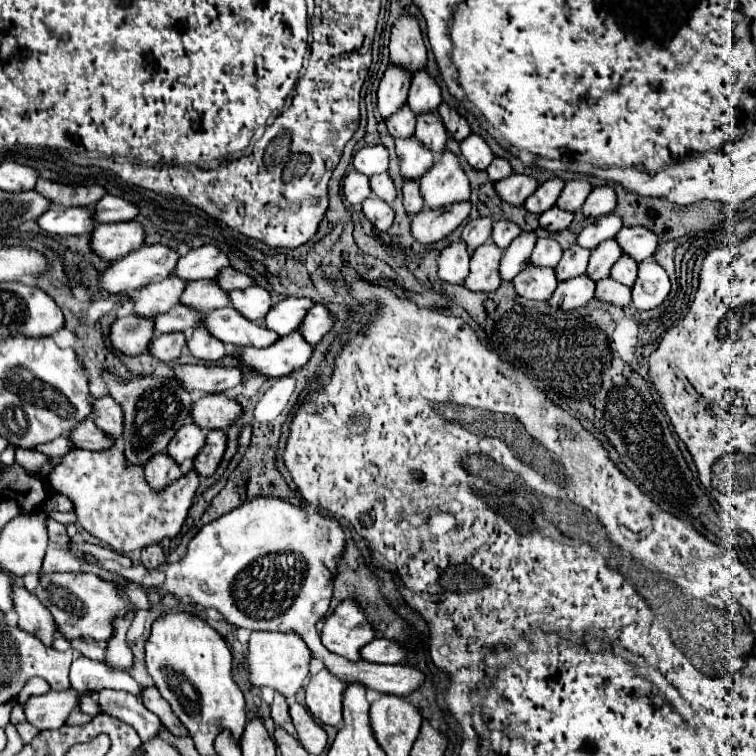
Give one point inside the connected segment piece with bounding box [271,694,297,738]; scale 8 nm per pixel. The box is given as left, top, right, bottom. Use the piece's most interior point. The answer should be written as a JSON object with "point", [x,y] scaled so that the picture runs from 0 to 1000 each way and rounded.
{"point":[369,942]}

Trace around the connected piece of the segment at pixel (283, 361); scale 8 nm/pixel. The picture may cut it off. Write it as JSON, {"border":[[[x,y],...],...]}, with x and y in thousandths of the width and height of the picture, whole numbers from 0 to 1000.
{"border":[[[388,439],[369,447],[356,460],[313,460],[308,471],[321,484],[329,484],[335,492],[351,500],[372,500],[385,495],[390,487],[403,484],[411,466],[414,458],[409,458],[398,442]]]}

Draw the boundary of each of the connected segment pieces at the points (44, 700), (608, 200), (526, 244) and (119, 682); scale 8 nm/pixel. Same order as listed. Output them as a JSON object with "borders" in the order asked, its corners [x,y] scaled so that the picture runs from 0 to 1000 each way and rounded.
{"borders":[[[[67,913],[54,921],[41,921],[30,931],[36,955],[44,958],[49,966],[81,963],[97,937],[102,937],[102,918],[97,913],[86,915]]],[[[792,246],[792,249],[782,251],[782,257],[776,259],[769,280],[771,280],[774,288],[795,288],[795,286],[808,283],[813,270],[816,270],[816,262],[813,262],[811,249]]],[[[689,307],[673,323],[673,328],[665,333],[665,341],[663,341],[663,354],[660,354],[663,370],[668,370],[668,373],[679,370],[694,354],[694,349],[700,349],[700,336],[705,333],[708,320],[710,320],[708,310]]],[[[112,868],[97,873],[91,899],[94,899],[94,910],[104,918],[131,915],[136,910],[168,913],[180,921],[187,915],[187,907],[168,889],[165,894],[147,894],[147,884],[139,881],[139,876],[123,876]]]]}

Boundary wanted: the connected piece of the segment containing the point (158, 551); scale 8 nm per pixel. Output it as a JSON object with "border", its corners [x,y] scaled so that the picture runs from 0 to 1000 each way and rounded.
{"border":[[[202,720],[202,722],[194,722],[187,728],[187,746],[192,751],[202,754],[202,751],[210,751],[216,743],[218,743],[218,730],[213,722]]]}

